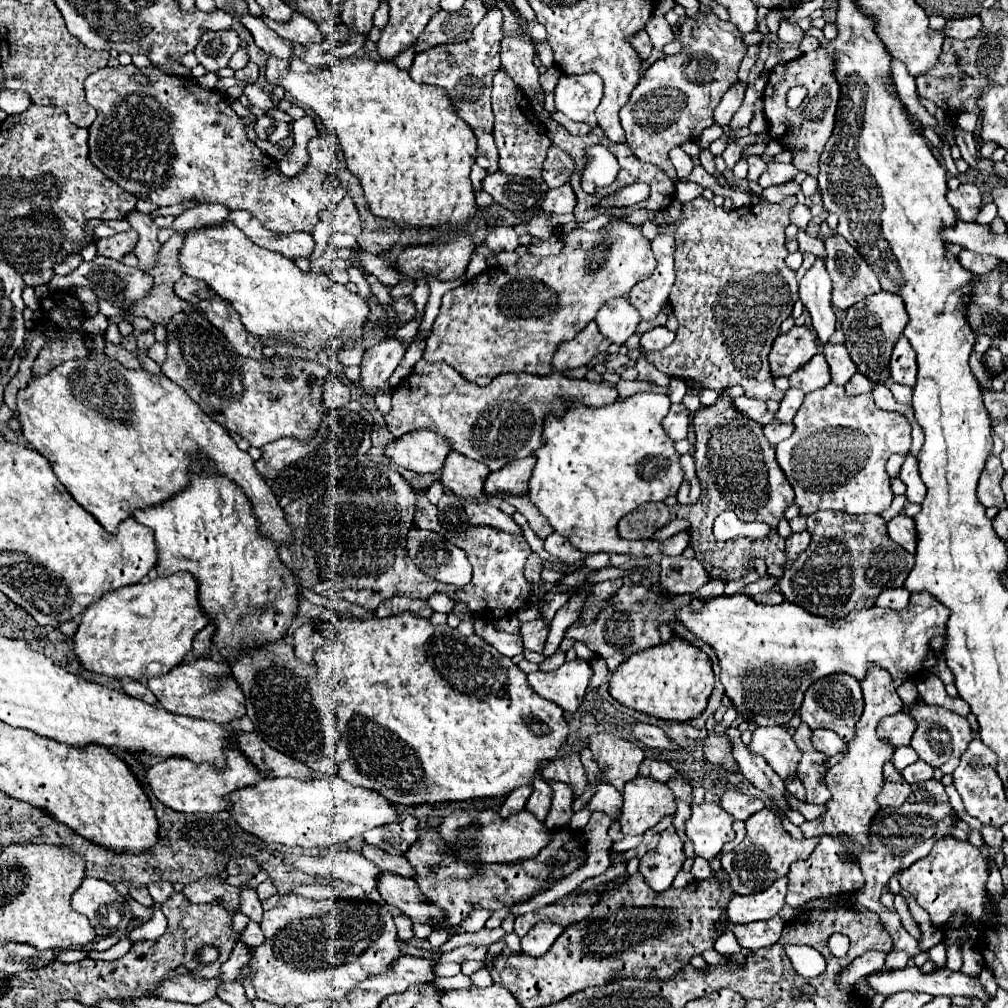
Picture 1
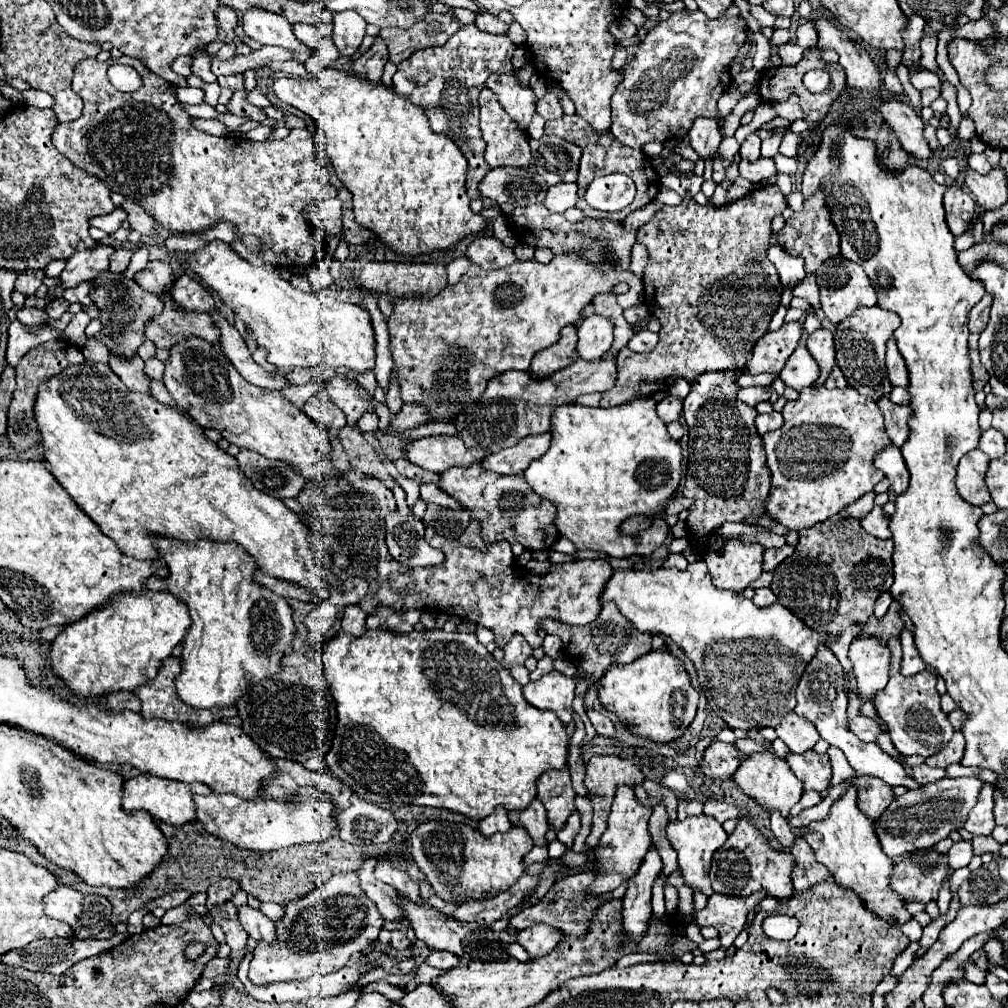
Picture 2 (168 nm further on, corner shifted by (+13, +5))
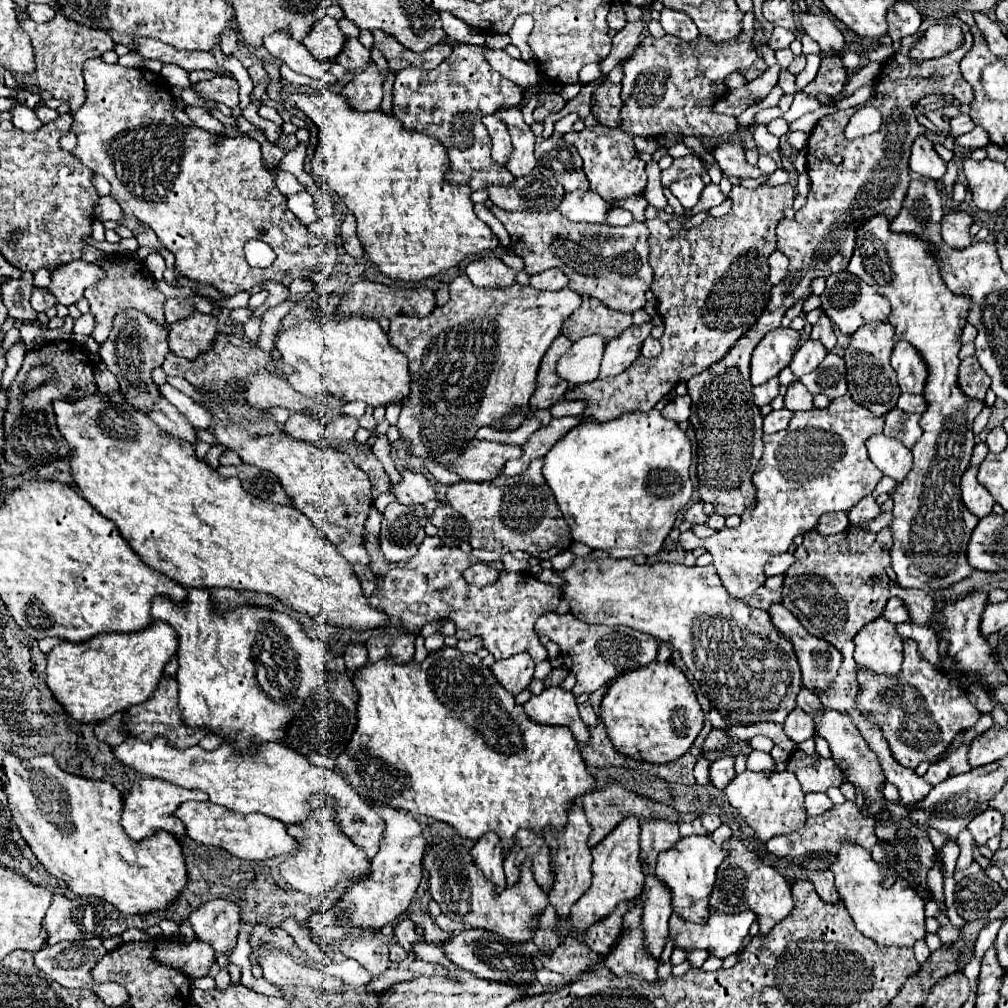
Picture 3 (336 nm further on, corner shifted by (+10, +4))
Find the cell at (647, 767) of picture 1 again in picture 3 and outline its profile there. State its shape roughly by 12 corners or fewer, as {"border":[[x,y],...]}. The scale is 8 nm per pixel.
{"border":[[652,820],[640,832],[640,862],[654,870],[680,840],[678,826]]}

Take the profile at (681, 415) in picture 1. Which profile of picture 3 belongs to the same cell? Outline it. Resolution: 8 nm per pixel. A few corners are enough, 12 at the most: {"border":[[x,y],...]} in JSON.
{"border":[[676,396],[664,406],[662,416],[688,420],[692,400]]}

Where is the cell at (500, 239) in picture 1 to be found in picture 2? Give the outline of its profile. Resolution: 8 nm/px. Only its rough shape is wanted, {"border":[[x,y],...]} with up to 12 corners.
{"border":[[477,235],[467,257],[487,271],[507,267],[515,253],[495,235]]}

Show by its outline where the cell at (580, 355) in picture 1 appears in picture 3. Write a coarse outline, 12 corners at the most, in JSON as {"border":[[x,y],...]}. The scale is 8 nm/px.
{"border":[[558,336],[544,354],[530,408],[550,408],[564,398],[568,384],[556,362],[572,342]]}

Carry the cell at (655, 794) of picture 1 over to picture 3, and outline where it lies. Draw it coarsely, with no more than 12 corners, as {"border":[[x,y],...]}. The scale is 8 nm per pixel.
{"border":[[624,818],[592,848],[592,884],[572,936],[644,888],[640,824]]}

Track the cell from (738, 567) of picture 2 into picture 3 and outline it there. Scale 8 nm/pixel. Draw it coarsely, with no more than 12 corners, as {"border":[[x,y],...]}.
{"border":[[846,394],[764,434],[754,508],[702,542],[752,596],[770,556],[882,472],[884,418]]}

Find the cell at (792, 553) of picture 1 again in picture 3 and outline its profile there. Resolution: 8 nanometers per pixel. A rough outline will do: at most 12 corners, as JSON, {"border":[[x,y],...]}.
{"border":[[790,552],[770,558],[766,576],[784,574],[796,558]]}

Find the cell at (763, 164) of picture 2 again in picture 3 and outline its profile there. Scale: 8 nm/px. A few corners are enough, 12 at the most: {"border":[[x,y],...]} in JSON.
{"border":[[718,142],[710,150],[726,176],[758,178],[738,142]]}

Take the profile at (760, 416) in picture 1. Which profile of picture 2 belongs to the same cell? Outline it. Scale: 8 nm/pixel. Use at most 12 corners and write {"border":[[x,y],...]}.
{"border":[[763,387],[739,389],[739,401],[755,407],[769,401]]}

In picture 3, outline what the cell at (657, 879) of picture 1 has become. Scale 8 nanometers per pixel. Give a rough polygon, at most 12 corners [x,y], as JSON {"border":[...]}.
{"border":[[642,902],[624,916],[624,932],[604,966],[616,976],[656,982],[658,962],[644,950]]}

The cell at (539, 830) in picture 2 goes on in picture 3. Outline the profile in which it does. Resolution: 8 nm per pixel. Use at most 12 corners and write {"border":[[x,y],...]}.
{"border":[[518,830],[504,860],[506,884],[514,886],[526,858],[532,874],[548,894],[554,882],[550,848],[538,832]]}

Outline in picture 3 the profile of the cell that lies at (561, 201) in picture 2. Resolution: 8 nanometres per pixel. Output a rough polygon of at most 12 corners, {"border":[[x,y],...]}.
{"border":[[584,190],[564,196],[558,210],[574,222],[604,224],[608,202]]}

